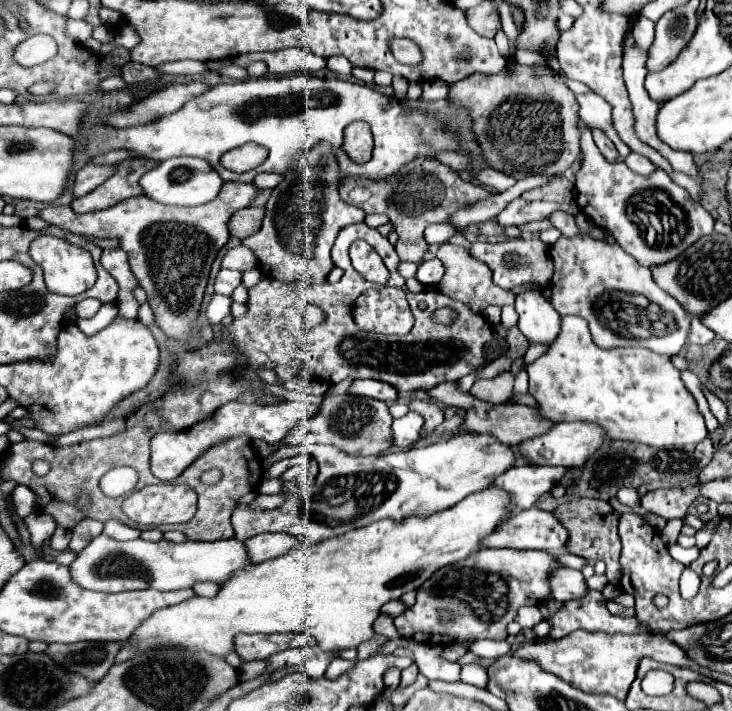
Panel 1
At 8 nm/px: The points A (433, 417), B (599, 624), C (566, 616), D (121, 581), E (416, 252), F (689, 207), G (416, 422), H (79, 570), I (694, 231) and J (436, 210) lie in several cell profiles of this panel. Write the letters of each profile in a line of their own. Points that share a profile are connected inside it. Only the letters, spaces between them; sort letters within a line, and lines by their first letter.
A
B C
D H
E J
F I
G

